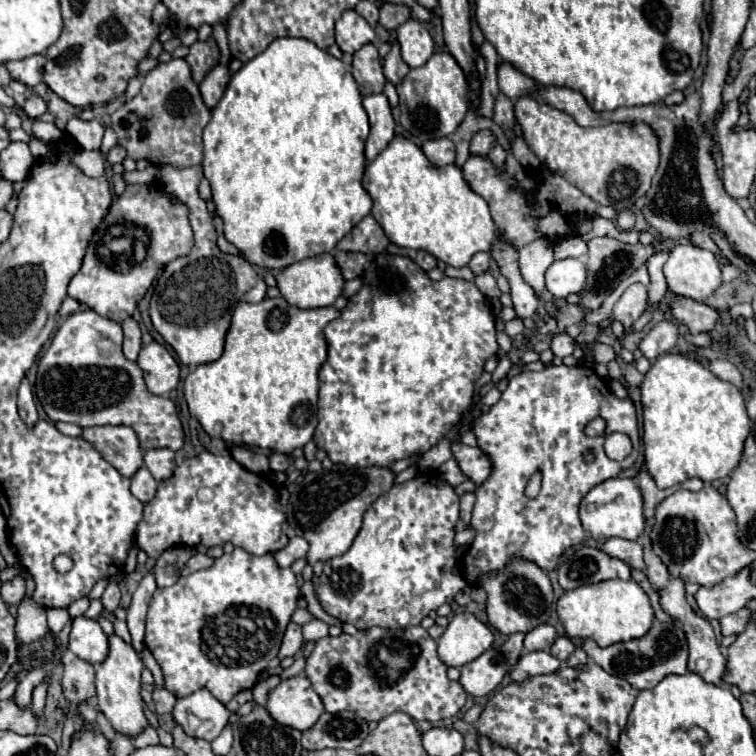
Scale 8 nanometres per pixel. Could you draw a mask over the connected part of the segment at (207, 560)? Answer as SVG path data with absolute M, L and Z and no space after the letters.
M194 554L190 560L188 560L188 564L186 564L186 574L188 572L196 572L196 570L204 570L204 568L210 568L212 566L212 558L208 556L208 554Z

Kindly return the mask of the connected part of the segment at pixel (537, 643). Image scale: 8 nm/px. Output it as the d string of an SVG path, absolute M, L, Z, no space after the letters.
M540 624L534 630L530 630L524 638L524 648L528 652L532 650L550 650L552 642L556 640L556 630L550 624Z

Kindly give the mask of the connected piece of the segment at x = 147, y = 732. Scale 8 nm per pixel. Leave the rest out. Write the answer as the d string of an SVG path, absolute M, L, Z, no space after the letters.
M144 728L140 734L136 734L136 738L132 740L136 748L144 748L150 744L158 744L158 734L154 728Z

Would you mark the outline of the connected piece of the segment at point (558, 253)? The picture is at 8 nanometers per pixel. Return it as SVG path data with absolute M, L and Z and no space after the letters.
M560 238L556 244L554 244L554 256L560 260L560 258L580 258L586 254L586 242L582 242L580 238Z

